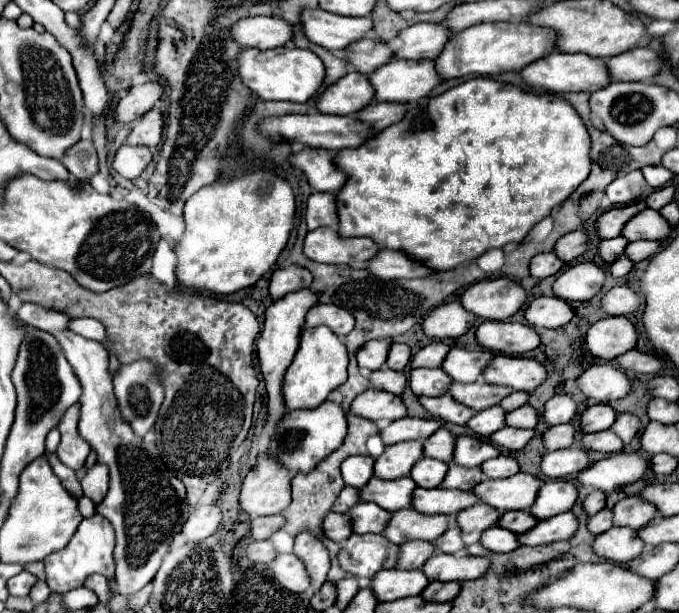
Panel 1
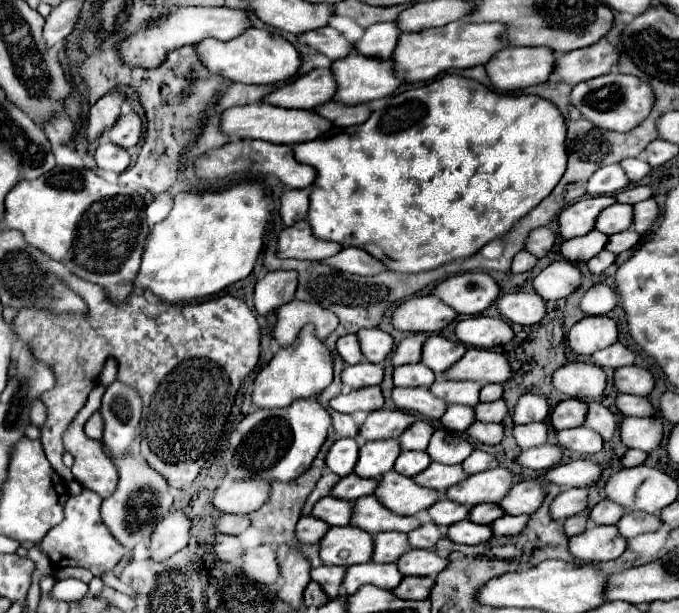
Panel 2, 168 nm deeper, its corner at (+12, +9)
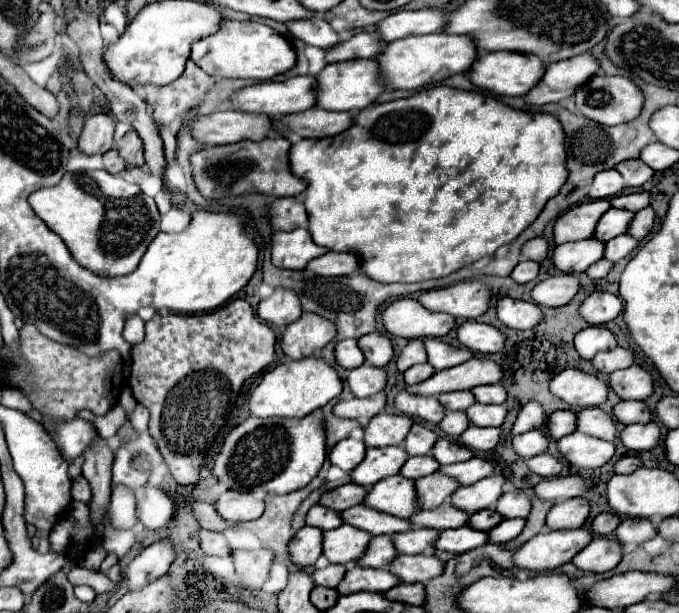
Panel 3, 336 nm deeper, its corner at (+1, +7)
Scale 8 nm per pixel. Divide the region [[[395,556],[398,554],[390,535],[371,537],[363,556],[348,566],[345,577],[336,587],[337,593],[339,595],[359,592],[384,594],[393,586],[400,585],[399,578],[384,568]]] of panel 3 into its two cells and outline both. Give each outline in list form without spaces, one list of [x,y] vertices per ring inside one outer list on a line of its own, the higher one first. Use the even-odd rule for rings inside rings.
[[[390,535],[373,536],[363,556],[358,558],[358,561],[352,562],[351,566],[361,566],[362,568],[384,567],[390,564],[395,556],[398,554]]]
[[[348,566],[347,573],[336,589],[339,595],[349,595],[359,592],[384,594],[393,586],[400,585],[391,571],[383,566],[376,568],[362,568],[361,566]]]

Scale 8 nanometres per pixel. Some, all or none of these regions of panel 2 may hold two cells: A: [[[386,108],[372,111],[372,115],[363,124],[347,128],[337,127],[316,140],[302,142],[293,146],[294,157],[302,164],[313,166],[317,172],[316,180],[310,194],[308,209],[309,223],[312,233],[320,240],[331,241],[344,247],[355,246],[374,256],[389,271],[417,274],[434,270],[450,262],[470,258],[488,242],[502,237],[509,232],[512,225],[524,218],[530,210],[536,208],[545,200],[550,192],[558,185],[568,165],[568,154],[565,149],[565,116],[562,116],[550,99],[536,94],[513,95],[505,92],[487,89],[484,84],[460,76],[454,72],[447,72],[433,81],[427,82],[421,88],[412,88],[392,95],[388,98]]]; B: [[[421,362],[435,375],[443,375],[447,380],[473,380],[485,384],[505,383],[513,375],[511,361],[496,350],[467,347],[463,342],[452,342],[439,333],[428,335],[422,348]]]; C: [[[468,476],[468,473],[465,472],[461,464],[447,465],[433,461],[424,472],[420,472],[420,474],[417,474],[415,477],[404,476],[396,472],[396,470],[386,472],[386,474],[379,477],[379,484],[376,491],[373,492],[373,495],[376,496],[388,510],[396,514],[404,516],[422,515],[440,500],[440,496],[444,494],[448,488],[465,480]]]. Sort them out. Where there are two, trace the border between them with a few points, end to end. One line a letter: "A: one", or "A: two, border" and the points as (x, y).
A: one
B: two, border (468, 347), (461, 358), (443, 374)
C: two, border (413, 477), (421, 486), (429, 487), (441, 494)

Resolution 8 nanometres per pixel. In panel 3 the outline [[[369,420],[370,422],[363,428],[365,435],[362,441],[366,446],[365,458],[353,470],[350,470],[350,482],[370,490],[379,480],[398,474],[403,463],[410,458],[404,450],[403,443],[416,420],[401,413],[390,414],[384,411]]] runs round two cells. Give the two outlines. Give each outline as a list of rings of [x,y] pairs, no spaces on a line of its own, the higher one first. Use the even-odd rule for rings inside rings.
[[[384,411],[369,420],[370,422],[363,428],[365,435],[362,441],[366,447],[370,448],[383,448],[384,446],[399,446],[403,444],[412,424],[416,421],[415,418],[405,416],[401,413],[390,414]]]
[[[403,444],[383,448],[366,447],[363,461],[350,470],[350,482],[370,490],[379,480],[398,474],[407,458],[410,456]]]

